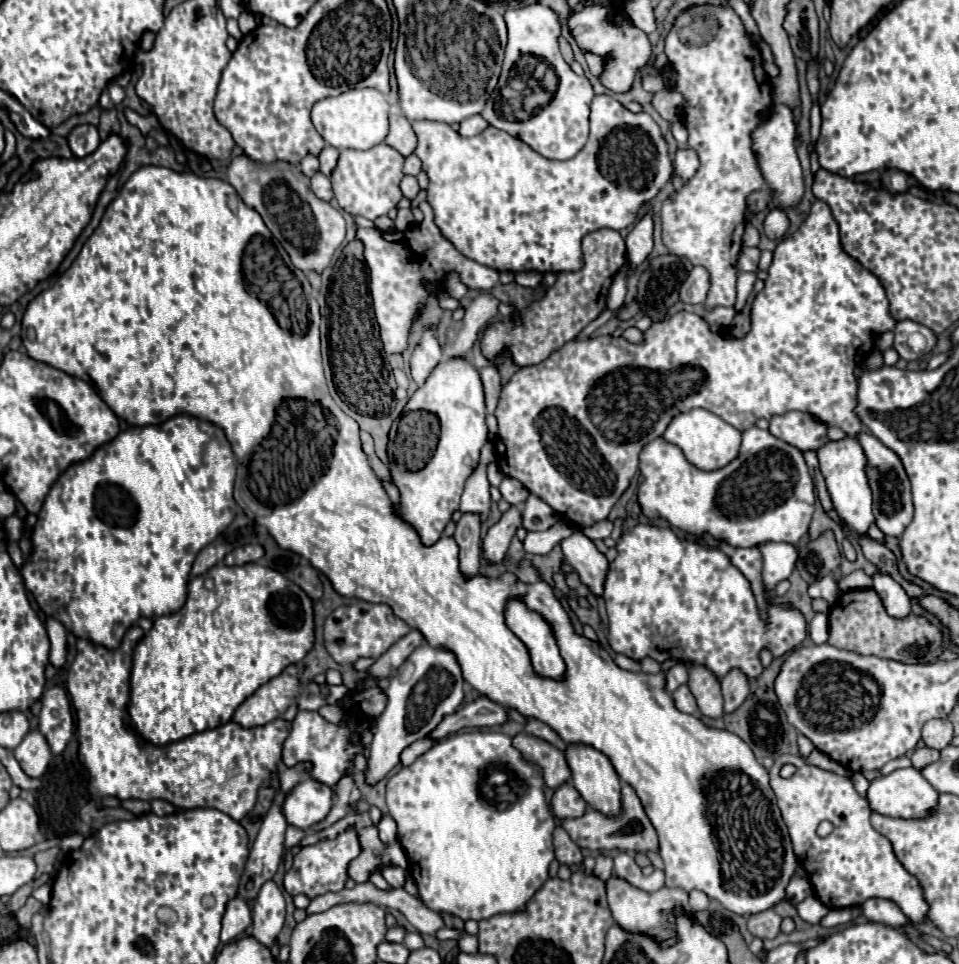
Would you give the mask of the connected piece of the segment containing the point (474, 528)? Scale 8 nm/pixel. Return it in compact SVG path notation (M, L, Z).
M466 513L456 523L454 541L460 547L460 571L468 579L478 575L480 569L480 519L478 515Z

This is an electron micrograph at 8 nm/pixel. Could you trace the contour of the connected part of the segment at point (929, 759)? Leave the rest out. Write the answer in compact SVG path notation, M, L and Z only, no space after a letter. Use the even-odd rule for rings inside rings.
M920 747L920 749L916 749L916 751L912 753L910 761L912 761L912 767L914 767L914 769L922 771L922 767L938 761L938 757L940 757L940 751L930 749L930 747Z

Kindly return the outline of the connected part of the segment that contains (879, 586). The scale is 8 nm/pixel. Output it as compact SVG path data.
M876 573L872 579L874 579L874 591L880 595L890 617L904 619L906 615L912 613L912 605L906 591L890 575Z

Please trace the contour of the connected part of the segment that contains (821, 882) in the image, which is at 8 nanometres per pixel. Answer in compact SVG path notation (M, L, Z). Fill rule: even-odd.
M780 755L770 769L770 787L776 793L782 819L788 825L794 853L808 873L816 897L828 909L858 907L866 899L878 897L894 901L912 925L928 921L928 903L918 879L898 863L892 843L870 825L868 801L856 793L850 779L810 765L800 755ZM786 763L796 767L796 773L788 779L780 775ZM824 819L834 823L834 831L822 839L816 835L816 827Z

